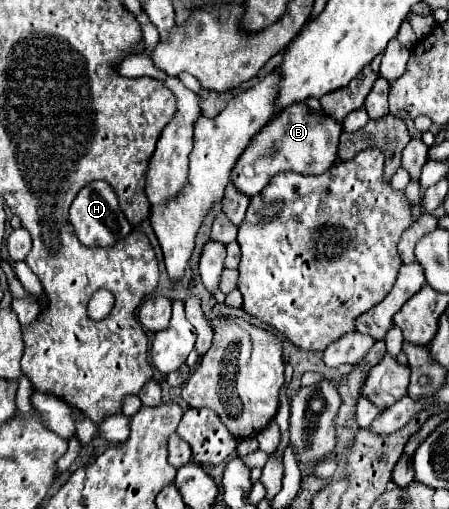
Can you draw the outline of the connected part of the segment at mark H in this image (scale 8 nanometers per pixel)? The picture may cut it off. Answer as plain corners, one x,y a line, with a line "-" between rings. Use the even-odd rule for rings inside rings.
104,180
100,182
90,182
88,186
84,186
78,196
74,198
72,206
70,206
70,224
78,236
78,240
84,246
114,246
118,240
126,238
132,230
130,222
126,220
124,212
118,206
118,198
112,190
112,186

